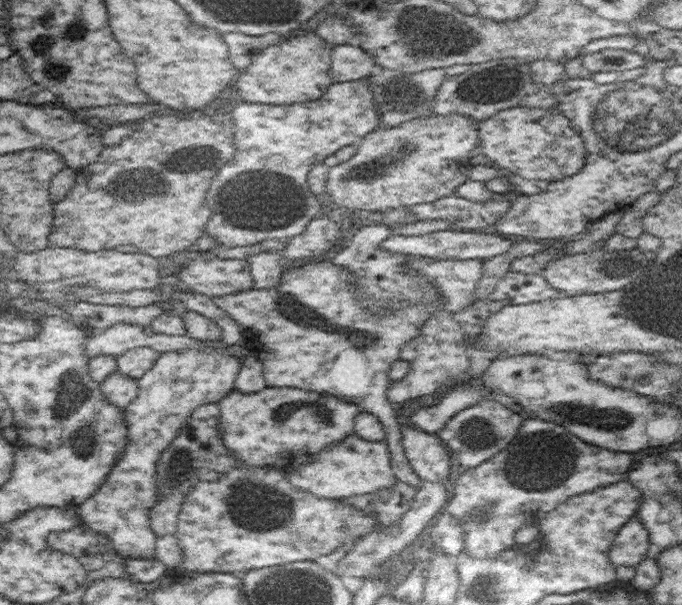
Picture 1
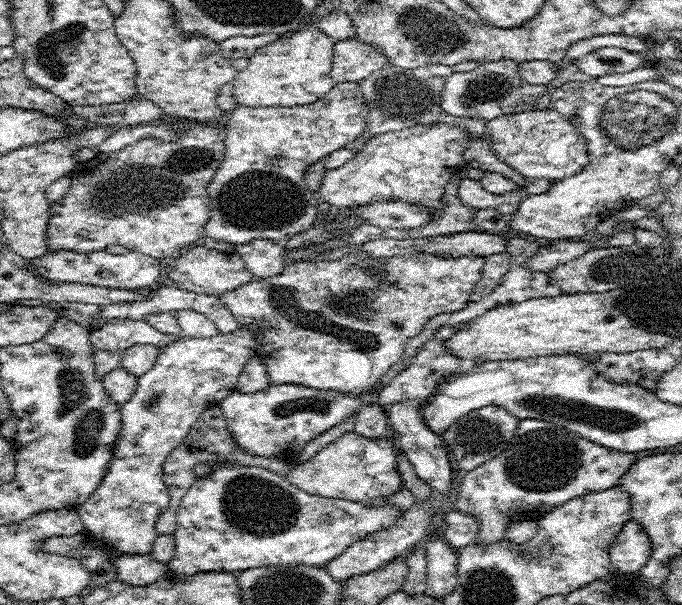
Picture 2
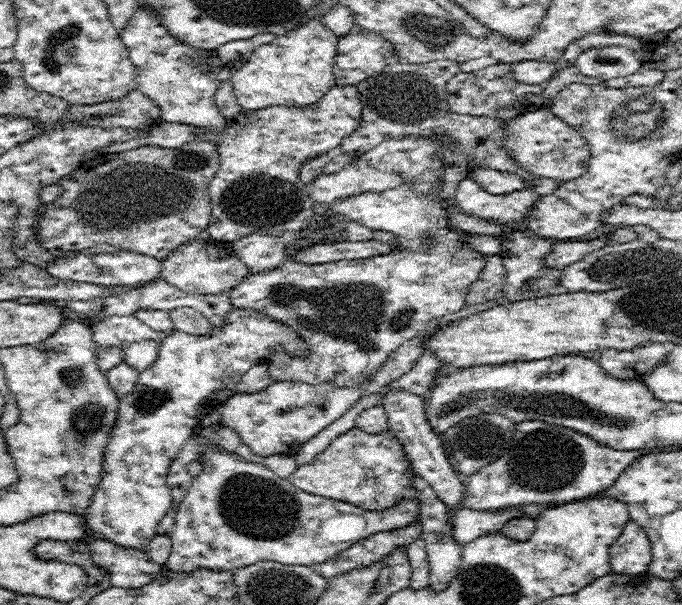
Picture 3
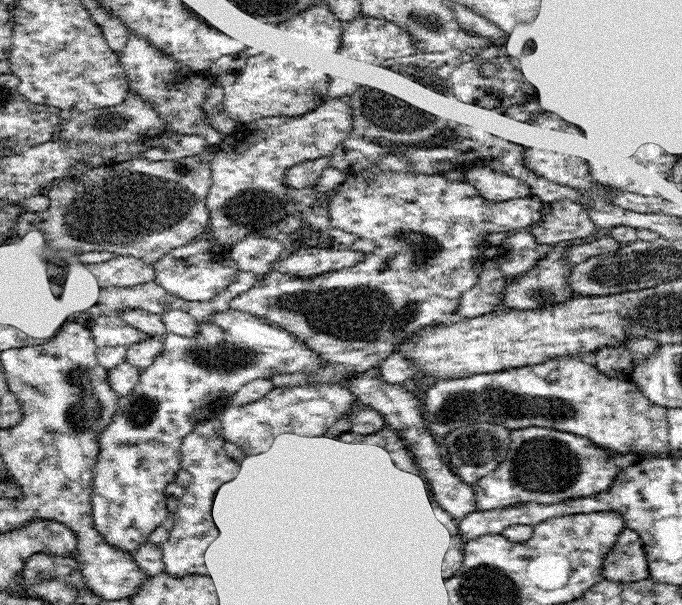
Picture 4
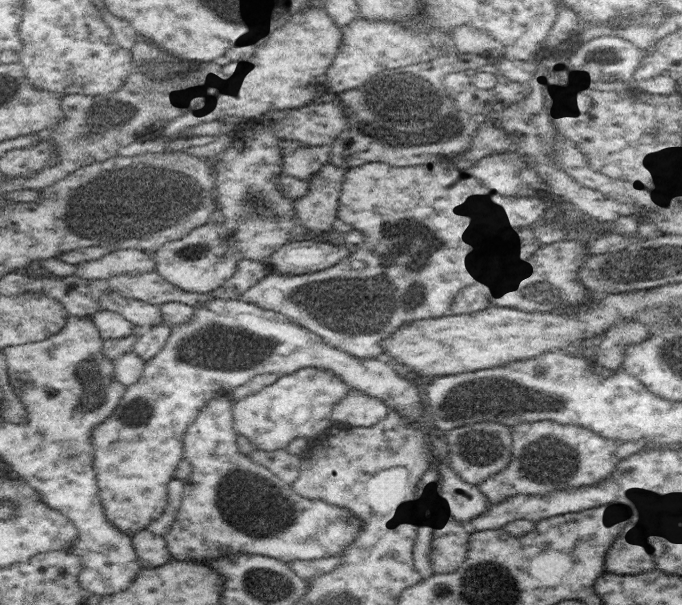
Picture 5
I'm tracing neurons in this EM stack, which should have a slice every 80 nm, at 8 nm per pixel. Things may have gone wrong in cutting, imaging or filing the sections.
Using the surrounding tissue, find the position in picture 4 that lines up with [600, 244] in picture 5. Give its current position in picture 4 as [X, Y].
[599, 247]

